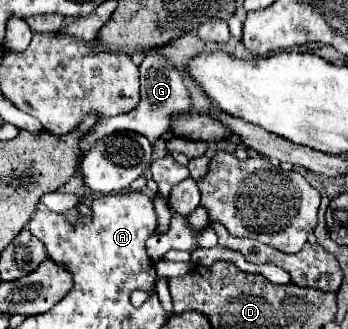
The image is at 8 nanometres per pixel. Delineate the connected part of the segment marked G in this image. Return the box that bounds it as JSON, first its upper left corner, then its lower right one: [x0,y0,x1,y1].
[79,51,191,159]

